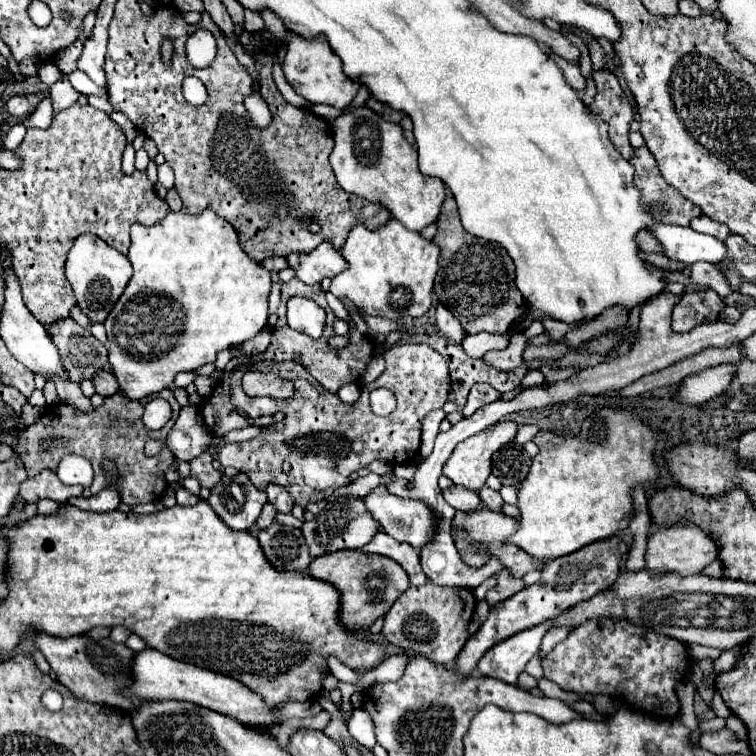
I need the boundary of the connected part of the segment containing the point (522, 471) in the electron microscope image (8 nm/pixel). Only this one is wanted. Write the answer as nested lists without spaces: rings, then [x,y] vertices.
[[[507,443],[493,455],[493,473],[501,479],[503,485],[519,485],[531,467],[531,457],[523,445]]]

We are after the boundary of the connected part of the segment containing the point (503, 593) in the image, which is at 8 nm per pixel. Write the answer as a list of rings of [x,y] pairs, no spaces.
[[[505,569],[497,571],[495,577],[497,577],[497,585],[495,585],[493,589],[489,589],[487,595],[485,595],[485,601],[487,601],[491,607],[493,607],[495,603],[499,603],[499,601],[515,595],[517,591],[525,589],[525,583],[523,583],[521,579],[513,579],[513,577],[509,575],[509,571],[505,571]]]

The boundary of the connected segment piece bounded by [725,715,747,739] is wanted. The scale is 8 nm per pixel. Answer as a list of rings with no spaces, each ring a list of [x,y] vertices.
[[[731,715],[727,719],[727,725],[725,727],[731,729],[739,739],[747,739],[747,727],[745,727],[745,723],[741,723],[741,719],[737,719],[735,715]]]

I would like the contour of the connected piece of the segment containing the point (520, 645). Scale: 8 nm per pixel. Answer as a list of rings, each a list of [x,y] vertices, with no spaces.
[[[545,621],[541,625],[529,627],[511,635],[509,639],[491,647],[479,661],[479,671],[485,677],[497,677],[499,681],[517,685],[519,673],[525,669],[529,659],[537,655],[541,647],[543,635],[553,627],[553,623]]]

